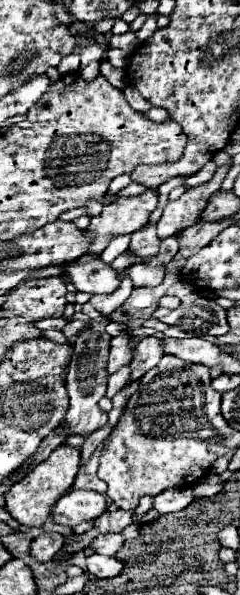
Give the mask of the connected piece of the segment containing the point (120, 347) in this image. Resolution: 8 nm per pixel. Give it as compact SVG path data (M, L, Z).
M124 333L120 337L112 339L112 355L108 359L108 373L116 373L122 365L128 365L128 361L132 359L132 347L130 347L130 337Z

